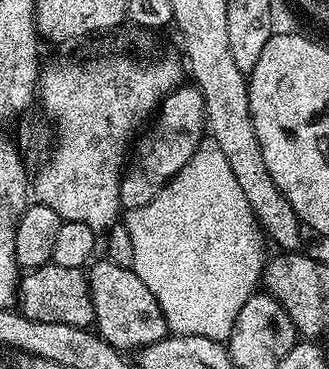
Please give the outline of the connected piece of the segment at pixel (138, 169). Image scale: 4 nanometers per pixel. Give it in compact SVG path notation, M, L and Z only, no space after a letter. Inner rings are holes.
M193 85L177 86L161 101L151 127L135 142L119 181L119 201L123 210L144 207L190 161L204 137L204 100Z

